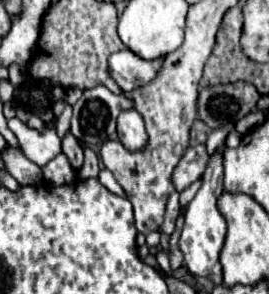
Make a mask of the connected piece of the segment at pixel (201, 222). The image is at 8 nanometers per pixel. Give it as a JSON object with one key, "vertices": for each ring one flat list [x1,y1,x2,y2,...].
{"vertices":[[217,150,217,152,213,152,213,156,207,162,207,168,203,172,203,184,185,212,185,224,183,224,183,230,179,236,179,250,183,254,183,262,193,276,209,276,211,274,211,268,219,260,219,252,225,242,227,224,215,204,219,194,223,192,221,178,223,178,223,154]]}

